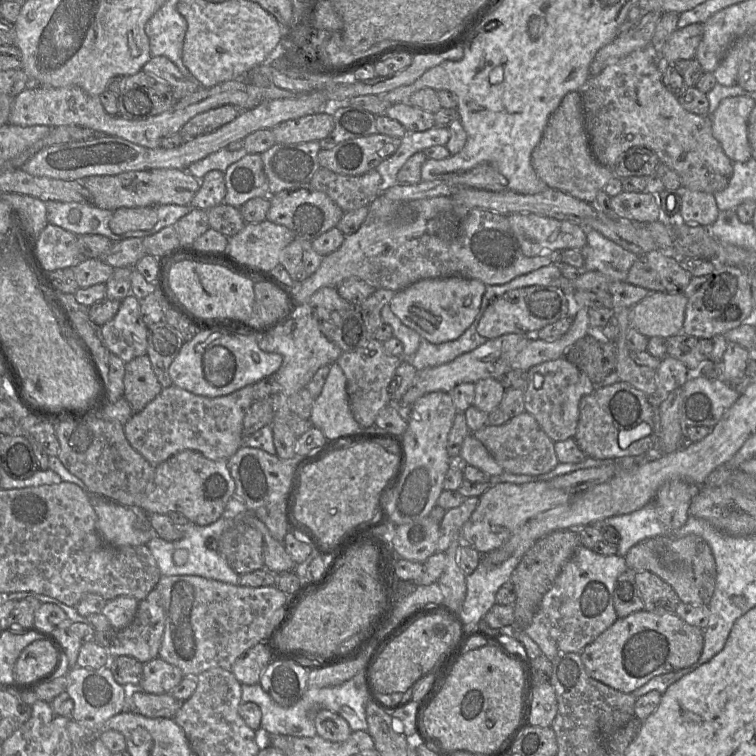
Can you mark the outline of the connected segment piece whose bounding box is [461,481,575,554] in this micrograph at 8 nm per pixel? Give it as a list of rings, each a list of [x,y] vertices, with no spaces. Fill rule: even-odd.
[[[550,481],[494,484],[479,497],[476,509],[461,527],[461,538],[480,554],[487,554],[502,546],[526,522],[545,511],[567,504],[574,496],[551,487]]]

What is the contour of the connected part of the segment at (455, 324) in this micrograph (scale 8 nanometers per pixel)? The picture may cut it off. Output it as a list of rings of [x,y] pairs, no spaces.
[[[461,277],[424,279],[395,292],[389,302],[401,322],[433,344],[458,339],[476,319],[486,285]]]

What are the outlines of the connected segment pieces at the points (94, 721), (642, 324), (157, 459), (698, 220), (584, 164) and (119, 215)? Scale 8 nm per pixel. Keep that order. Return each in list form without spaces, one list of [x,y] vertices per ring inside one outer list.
[[[74,667],[69,670],[67,675],[67,687],[65,692],[74,703],[72,719],[96,733],[101,726],[111,717],[125,711],[126,689],[117,683],[108,669],[91,669]]]
[[[651,293],[630,309],[629,325],[647,338],[682,334],[687,302],[683,293]]]
[[[254,384],[219,397],[195,395],[172,385],[162,391],[140,412],[135,412],[123,425],[125,437],[131,446],[151,465],[156,467],[171,456],[183,451],[200,452],[210,460],[227,461],[243,445],[243,419],[246,411],[255,402]]]
[[[684,186],[676,191],[682,200],[679,221],[705,227],[716,221],[720,210],[713,194],[690,190]]]
[[[568,93],[549,118],[542,138],[532,152],[531,164],[546,185],[572,197],[592,204],[598,192],[616,176],[613,169],[601,165],[594,157],[585,127],[581,95]]]
[[[157,207],[118,208],[113,212],[109,228],[115,234],[131,230],[150,230],[158,220]]]

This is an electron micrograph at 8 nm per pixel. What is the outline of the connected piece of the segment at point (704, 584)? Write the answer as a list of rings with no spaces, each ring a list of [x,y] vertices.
[[[665,534],[647,538],[632,546],[624,557],[629,570],[648,571],[669,584],[680,601],[693,606],[708,606],[716,585],[716,563],[708,543],[700,536]]]

